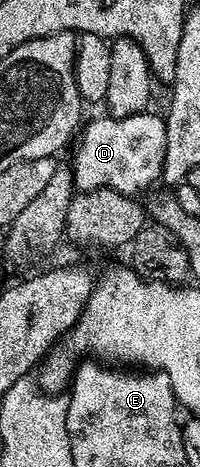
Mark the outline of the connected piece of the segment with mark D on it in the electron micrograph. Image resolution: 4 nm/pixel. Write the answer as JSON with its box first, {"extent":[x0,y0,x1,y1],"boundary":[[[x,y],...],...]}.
{"extent":[70,110,167,196],"boundary":[[[145,110],[122,119],[102,116],[85,123],[77,139],[74,162],[70,164],[79,191],[108,188],[136,196],[152,182],[159,181],[167,148],[167,128],[160,114],[150,113]]]}

